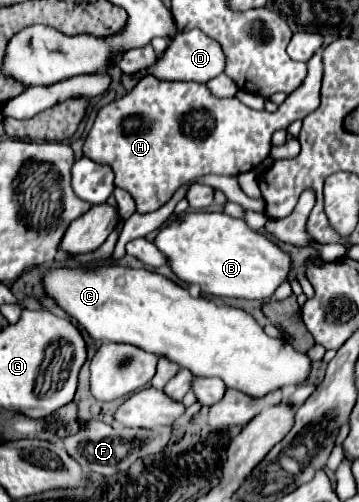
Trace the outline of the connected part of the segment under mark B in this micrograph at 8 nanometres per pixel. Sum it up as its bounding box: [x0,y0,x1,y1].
[154,212,292,300]

